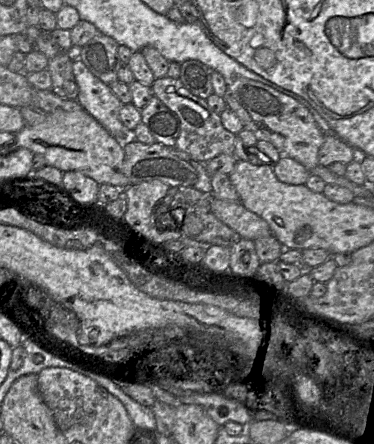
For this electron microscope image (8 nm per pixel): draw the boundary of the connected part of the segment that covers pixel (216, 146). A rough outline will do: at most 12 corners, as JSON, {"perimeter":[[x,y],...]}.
{"perimeter":[[179,78],[152,92],[179,119],[175,148],[197,162],[233,155],[236,135]]}

